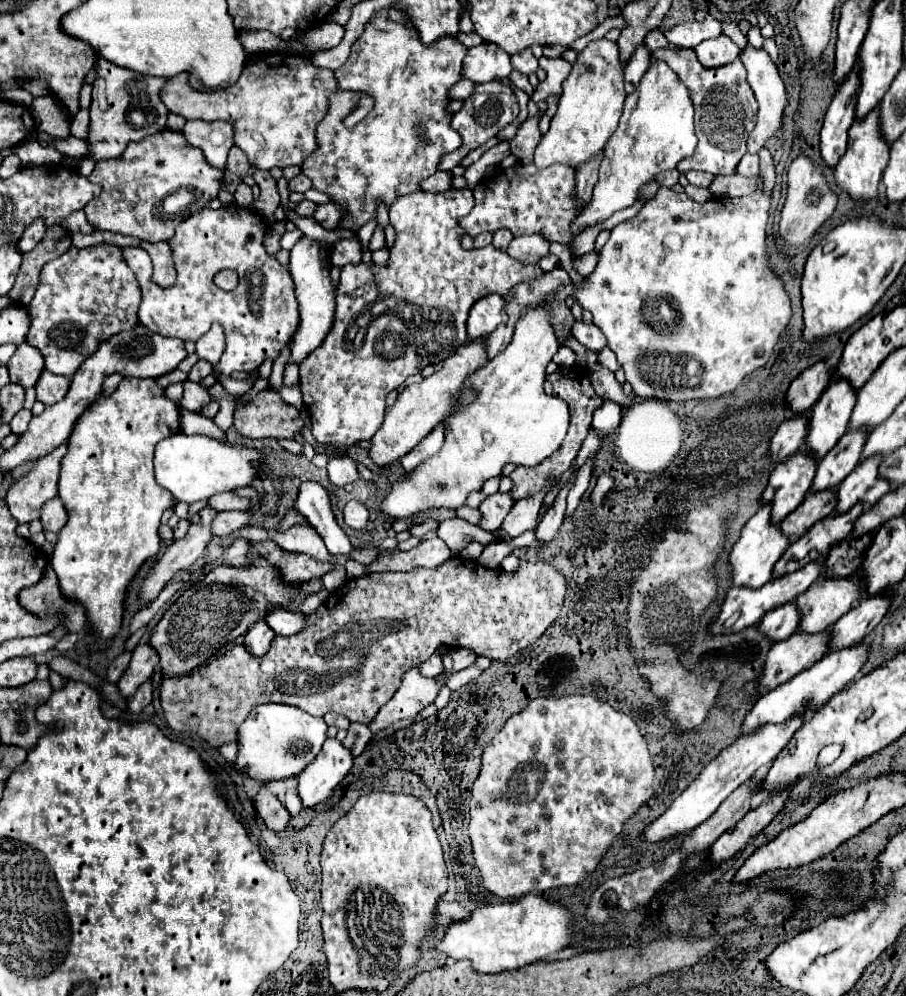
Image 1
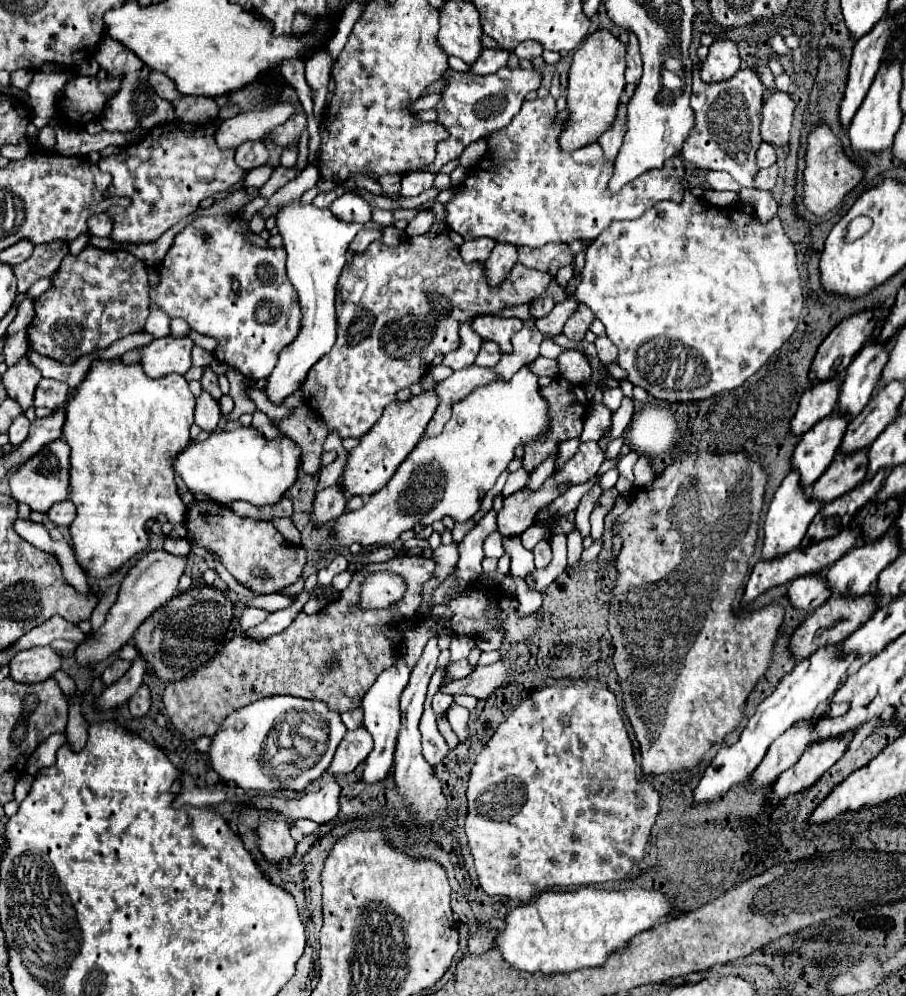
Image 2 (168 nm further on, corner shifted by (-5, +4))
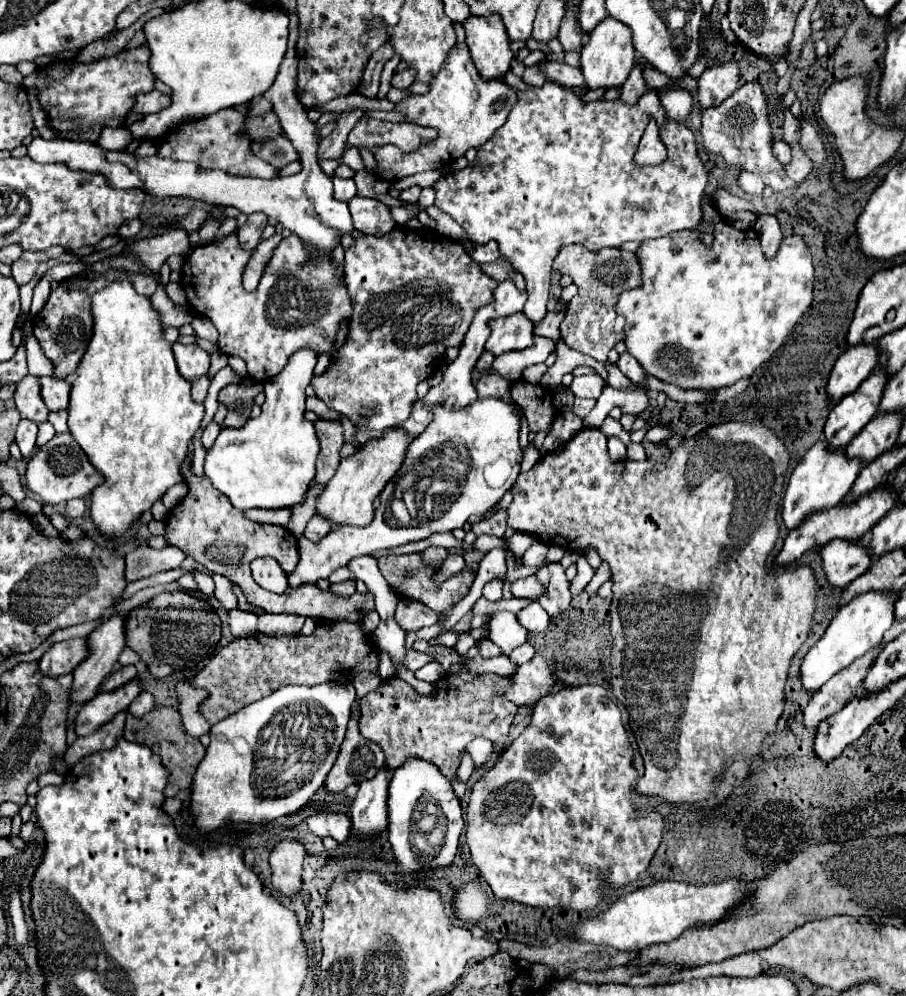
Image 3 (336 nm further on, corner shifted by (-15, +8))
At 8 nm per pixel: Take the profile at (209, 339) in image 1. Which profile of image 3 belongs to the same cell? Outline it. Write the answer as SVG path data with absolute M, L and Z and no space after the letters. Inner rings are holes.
M198 315L198 317L192 319L192 327L194 327L194 331L196 331L196 335L198 335L200 339L208 339L208 341L216 343L218 331L216 331L216 327L214 327L208 319L204 319L204 317Z

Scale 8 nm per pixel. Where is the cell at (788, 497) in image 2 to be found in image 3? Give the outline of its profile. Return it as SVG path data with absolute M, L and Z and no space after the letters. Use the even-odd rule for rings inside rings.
M824 439L818 441L802 457L802 461L796 465L796 469L790 475L788 489L786 489L784 503L782 503L782 521L784 521L786 529L794 531L810 515L836 507L836 503L840 503L842 497L850 491L860 469L862 469L860 461L844 461L844 449L836 451L836 453L828 453Z

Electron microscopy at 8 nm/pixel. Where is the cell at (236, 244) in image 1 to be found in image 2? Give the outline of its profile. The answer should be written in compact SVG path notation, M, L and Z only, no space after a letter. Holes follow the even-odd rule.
M238 215L200 217L200 219L196 219L194 223L190 223L184 231L180 231L180 233L176 235L176 239L174 239L170 251L166 253L164 261L160 263L160 267L158 267L160 285L154 287L154 289L150 289L150 299L152 299L152 303L160 305L172 319L174 319L174 317L182 317L182 319L186 319L186 323L190 325L190 329L194 329L194 331L198 331L198 333L202 333L202 335L214 337L214 339L218 341L216 359L220 359L222 363L228 363L230 367L238 369L246 379L258 381L258 379L264 379L264 377L268 377L268 375L272 373L272 369L274 369L274 365L276 365L276 359L278 359L278 353L280 353L286 345L290 345L290 343L294 341L294 337L298 335L300 321L302 321L302 311L300 311L300 305L298 305L298 295L294 293L294 287L290 285L288 275L286 275L286 251L284 251L284 249L262 249L262 247L256 247L256 245L244 241L242 235L244 235L244 231L248 229L246 225L248 225L248 223L242 221ZM232 279L236 279L236 281L240 283L240 291L238 291L238 293L234 293L234 291L230 289Z

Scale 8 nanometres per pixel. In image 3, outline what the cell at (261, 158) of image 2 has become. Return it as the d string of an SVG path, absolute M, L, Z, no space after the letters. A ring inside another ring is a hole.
M276 137L272 141L268 139L262 143L256 141L252 145L252 153L276 169L282 169L284 165L288 165L290 161L296 161L296 157L298 157L296 149L292 147L292 143L286 137Z

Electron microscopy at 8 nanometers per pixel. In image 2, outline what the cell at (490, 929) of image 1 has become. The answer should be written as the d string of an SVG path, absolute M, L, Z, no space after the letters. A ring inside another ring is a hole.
M580 887L564 893L542 893L528 905L514 907L506 917L506 927L496 935L496 949L518 971L560 973L584 967L598 967L614 951L622 951L630 941L654 927L658 919L674 911L674 899L654 889L606 891Z

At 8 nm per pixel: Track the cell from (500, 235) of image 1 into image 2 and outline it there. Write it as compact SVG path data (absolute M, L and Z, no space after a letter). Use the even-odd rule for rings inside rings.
M496 243L490 257L484 263L486 279L490 285L500 285L506 277L510 277L510 269L518 263L516 247L510 243Z

